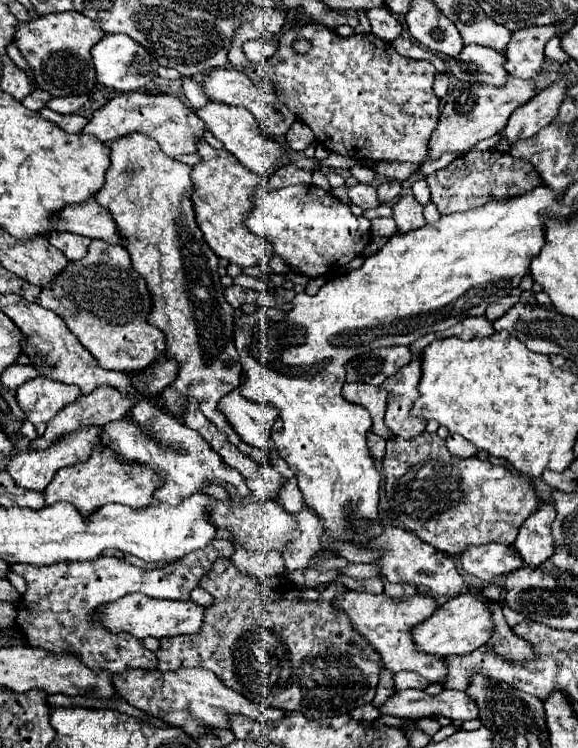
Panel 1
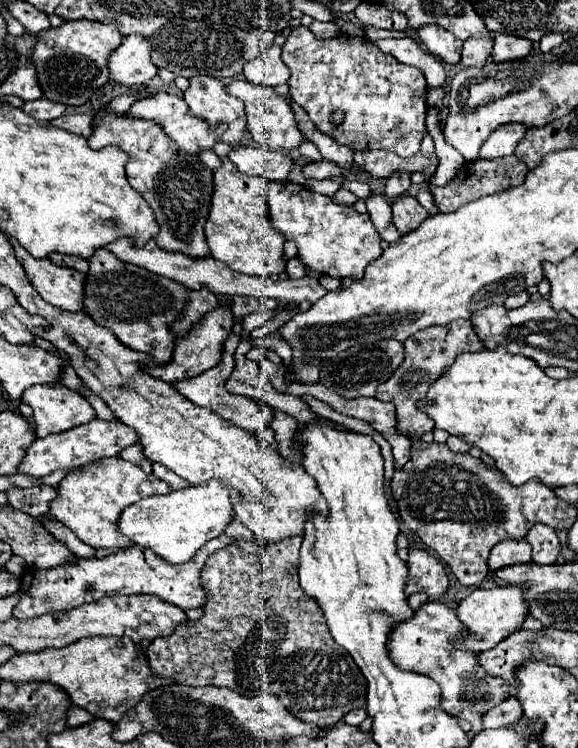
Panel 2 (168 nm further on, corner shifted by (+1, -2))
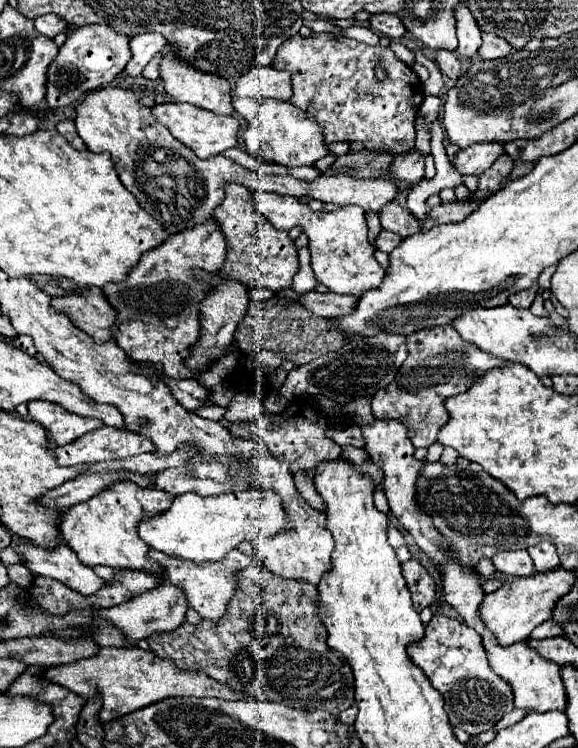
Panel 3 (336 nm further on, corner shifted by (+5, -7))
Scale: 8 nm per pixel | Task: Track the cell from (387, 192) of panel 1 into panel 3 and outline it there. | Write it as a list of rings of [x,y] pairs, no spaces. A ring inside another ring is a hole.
[[[414,148],[410,152],[398,154],[392,162],[392,174],[408,184],[418,184],[424,178],[424,156]]]

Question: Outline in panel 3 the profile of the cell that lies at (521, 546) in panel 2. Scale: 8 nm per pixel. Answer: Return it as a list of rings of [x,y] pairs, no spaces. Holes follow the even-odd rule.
[[[508,550],[508,552],[498,552],[492,558],[494,566],[498,572],[506,574],[506,576],[530,576],[536,572],[530,556],[526,550]]]

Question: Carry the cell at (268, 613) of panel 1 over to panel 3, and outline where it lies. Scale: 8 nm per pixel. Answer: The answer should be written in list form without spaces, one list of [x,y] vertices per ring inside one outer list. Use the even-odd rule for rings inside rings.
[[[266,566],[246,568],[238,574],[238,590],[228,604],[228,614],[220,620],[202,620],[200,624],[182,622],[172,632],[158,632],[148,638],[148,646],[160,658],[172,658],[182,670],[202,670],[210,678],[228,684],[234,690],[250,692],[262,700],[280,702],[298,710],[326,708],[336,716],[354,704],[354,676],[346,658],[326,644],[328,632],[318,614],[318,592],[306,590],[292,594],[292,586],[312,586],[298,580],[282,580],[266,570]]]

